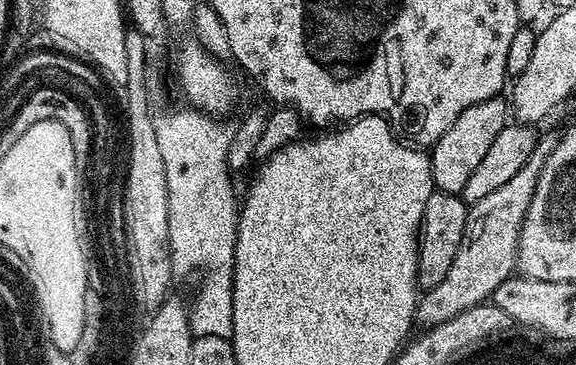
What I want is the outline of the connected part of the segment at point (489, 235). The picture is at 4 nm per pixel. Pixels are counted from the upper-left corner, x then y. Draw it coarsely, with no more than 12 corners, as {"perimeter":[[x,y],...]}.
{"perimeter":[[542,136],[517,177],[470,204],[445,278],[418,296],[437,326],[486,304],[516,274],[529,201],[556,142]]}

